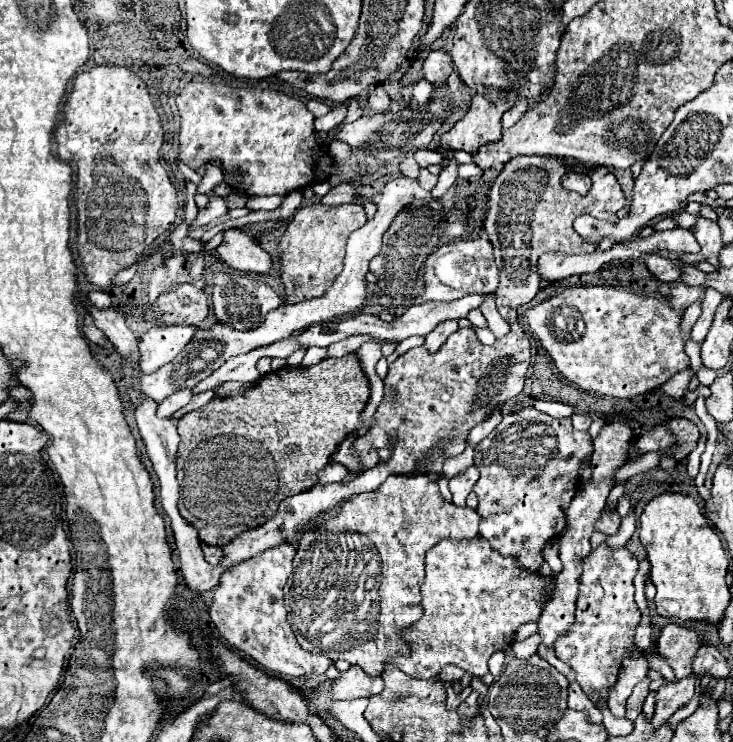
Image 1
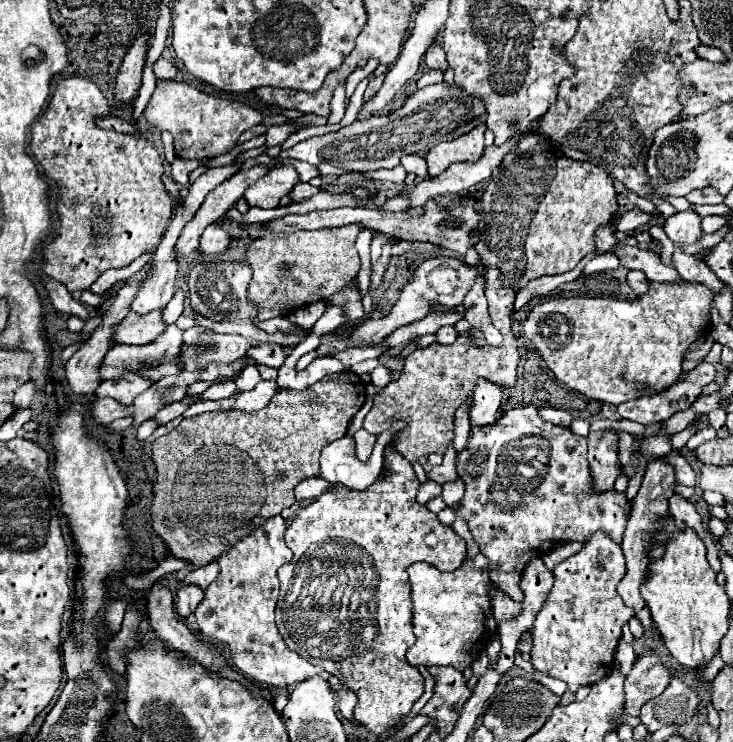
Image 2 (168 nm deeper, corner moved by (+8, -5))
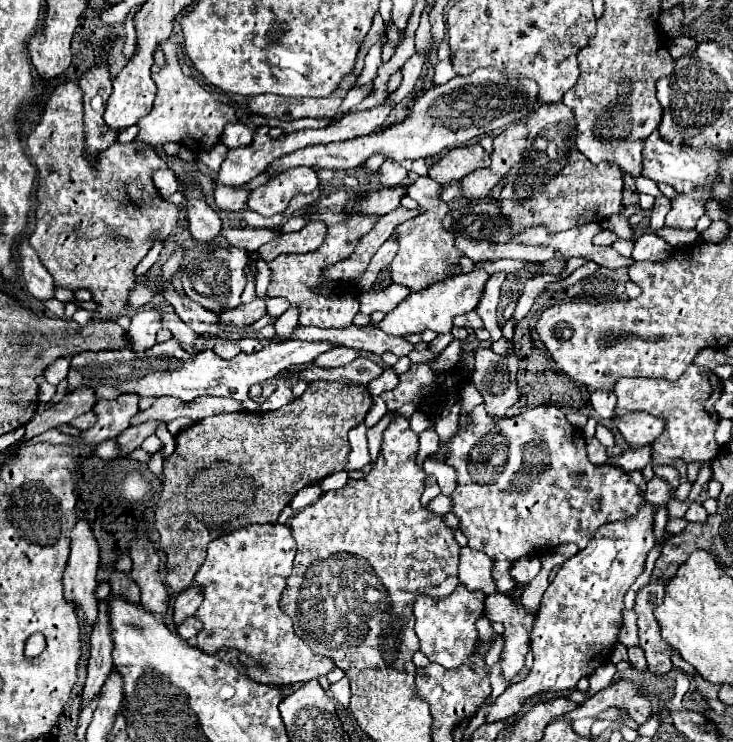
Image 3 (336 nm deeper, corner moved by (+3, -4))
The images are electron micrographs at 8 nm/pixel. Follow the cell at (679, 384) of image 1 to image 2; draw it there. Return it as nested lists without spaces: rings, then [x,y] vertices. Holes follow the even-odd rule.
[[[702,361],[698,363],[698,367],[686,371],[686,377],[682,381],[674,383],[672,387],[664,389],[658,395],[652,395],[652,397],[644,395],[634,401],[626,401],[618,407],[618,413],[624,419],[632,419],[644,425],[666,421],[674,413],[688,409],[698,399],[702,387],[714,381],[714,377],[716,377],[714,365],[708,361]]]

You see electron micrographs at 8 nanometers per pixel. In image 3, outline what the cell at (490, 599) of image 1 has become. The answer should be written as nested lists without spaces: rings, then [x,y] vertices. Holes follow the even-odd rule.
[[[457,586],[455,592],[443,600],[433,600],[427,596],[417,596],[415,600],[415,632],[421,640],[421,652],[431,660],[441,664],[443,668],[459,668],[477,642],[475,620],[483,614],[483,592],[469,592],[465,586]]]

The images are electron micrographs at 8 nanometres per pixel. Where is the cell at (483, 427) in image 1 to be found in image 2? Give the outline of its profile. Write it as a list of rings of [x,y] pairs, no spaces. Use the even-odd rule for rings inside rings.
[[[478,381],[474,387],[474,407],[470,411],[472,427],[492,425],[498,419],[502,405],[502,387],[490,381]]]

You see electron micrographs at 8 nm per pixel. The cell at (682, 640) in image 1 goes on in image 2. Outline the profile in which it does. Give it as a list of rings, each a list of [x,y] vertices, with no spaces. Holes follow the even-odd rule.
[[[648,651],[640,659],[636,659],[624,683],[628,713],[638,715],[640,707],[648,699],[660,695],[668,687],[670,679],[672,679],[672,671],[660,661],[656,651]]]

